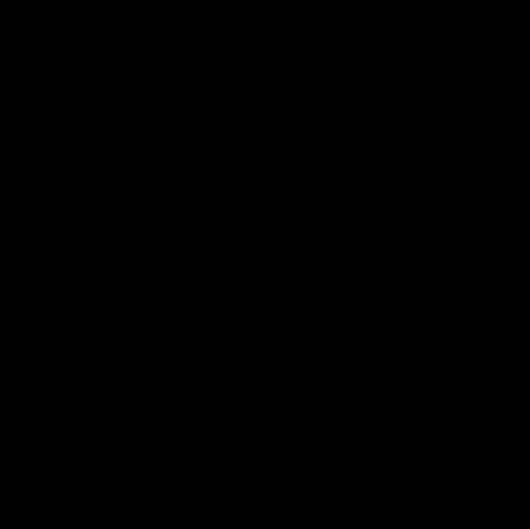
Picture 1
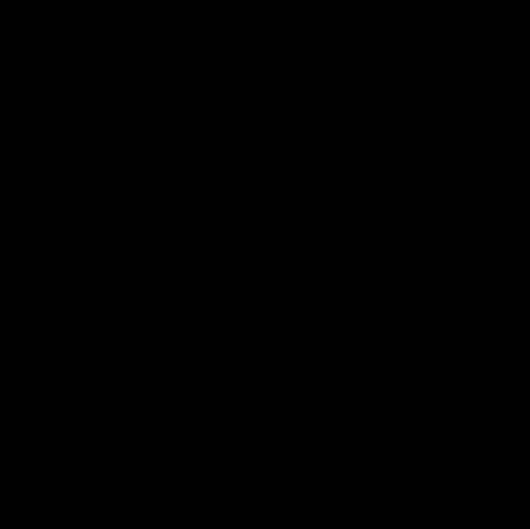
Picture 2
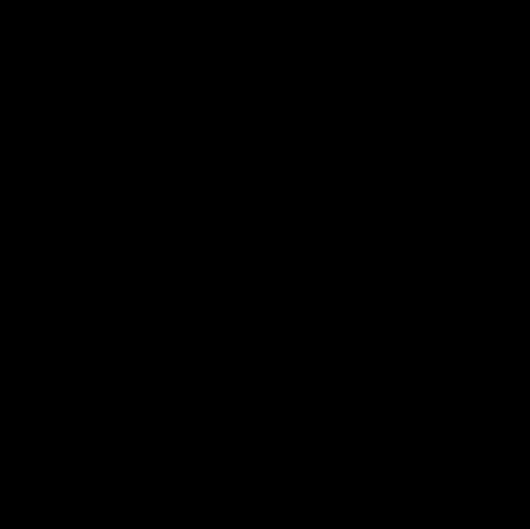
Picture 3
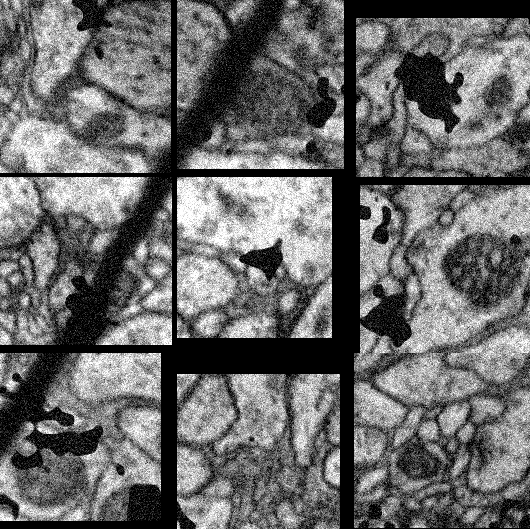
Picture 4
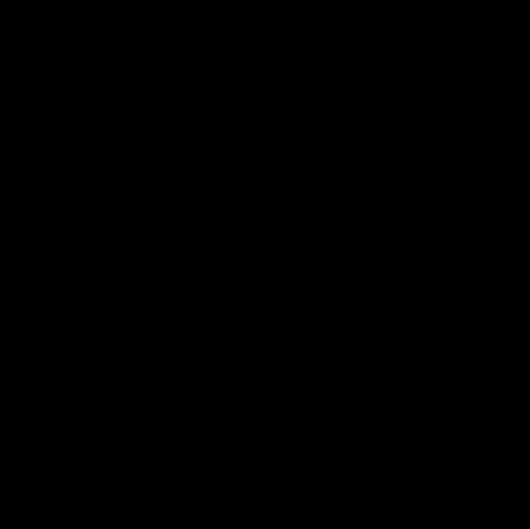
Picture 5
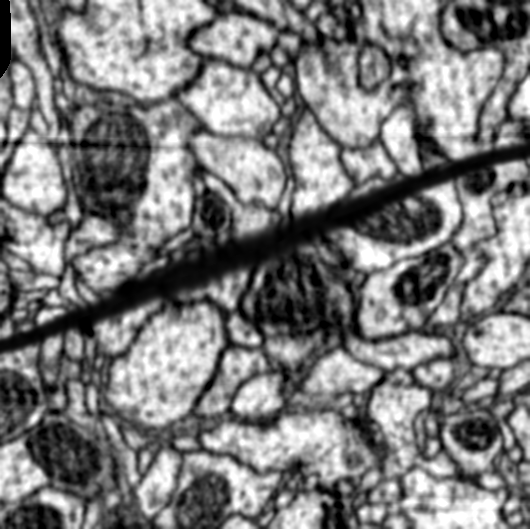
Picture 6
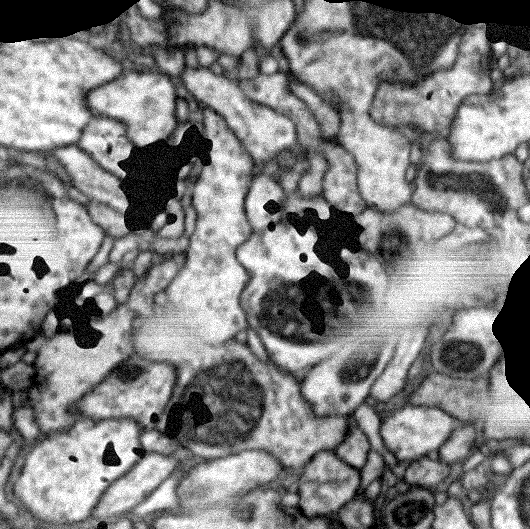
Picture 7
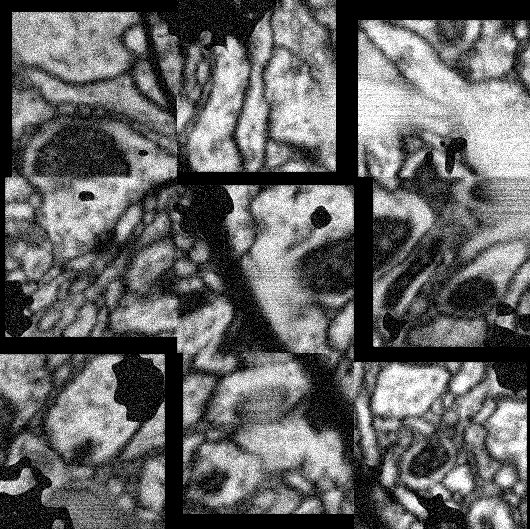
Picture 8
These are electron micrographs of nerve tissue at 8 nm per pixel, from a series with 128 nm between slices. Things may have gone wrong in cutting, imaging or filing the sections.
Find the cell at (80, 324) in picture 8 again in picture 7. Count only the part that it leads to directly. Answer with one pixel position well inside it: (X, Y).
(1, 440)

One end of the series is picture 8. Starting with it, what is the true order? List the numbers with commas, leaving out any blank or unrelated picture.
8, 7, 6, 4

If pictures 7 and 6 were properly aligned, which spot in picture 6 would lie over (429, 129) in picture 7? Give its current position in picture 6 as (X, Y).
(514, 81)

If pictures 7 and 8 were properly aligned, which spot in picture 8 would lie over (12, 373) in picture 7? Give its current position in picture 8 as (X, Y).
(83, 283)

